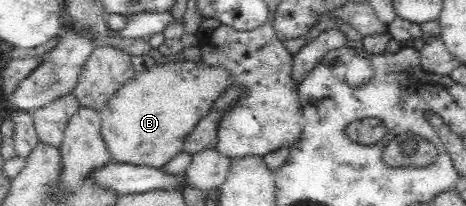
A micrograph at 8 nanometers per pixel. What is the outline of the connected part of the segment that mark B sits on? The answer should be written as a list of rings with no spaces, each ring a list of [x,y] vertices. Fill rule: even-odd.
[[[180,60],[137,72],[111,94],[101,113],[100,135],[114,162],[159,168],[182,151],[188,132],[210,110],[212,102],[232,84],[232,73],[224,67],[210,67]]]

